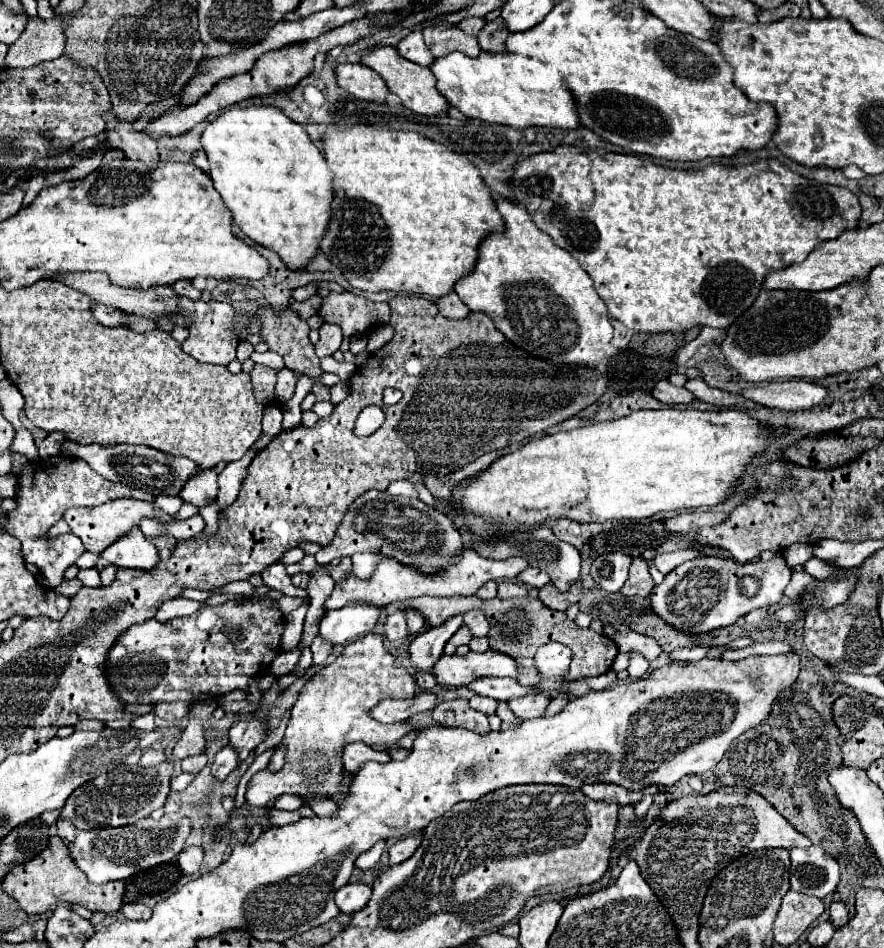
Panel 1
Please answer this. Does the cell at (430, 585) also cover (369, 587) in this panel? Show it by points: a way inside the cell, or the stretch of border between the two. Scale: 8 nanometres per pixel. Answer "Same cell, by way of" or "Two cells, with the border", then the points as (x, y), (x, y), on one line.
Same cell, by way of (400, 579)

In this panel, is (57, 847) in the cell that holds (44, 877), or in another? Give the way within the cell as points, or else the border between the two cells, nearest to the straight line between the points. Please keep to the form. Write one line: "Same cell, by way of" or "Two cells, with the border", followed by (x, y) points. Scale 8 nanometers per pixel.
Same cell, by way of (46, 874)

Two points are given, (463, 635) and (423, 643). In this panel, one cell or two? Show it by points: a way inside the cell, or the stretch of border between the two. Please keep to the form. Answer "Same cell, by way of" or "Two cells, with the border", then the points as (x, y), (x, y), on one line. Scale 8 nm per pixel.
Two cells, with the border (444, 655), (444, 648), (446, 647), (447, 641), (463, 625)

